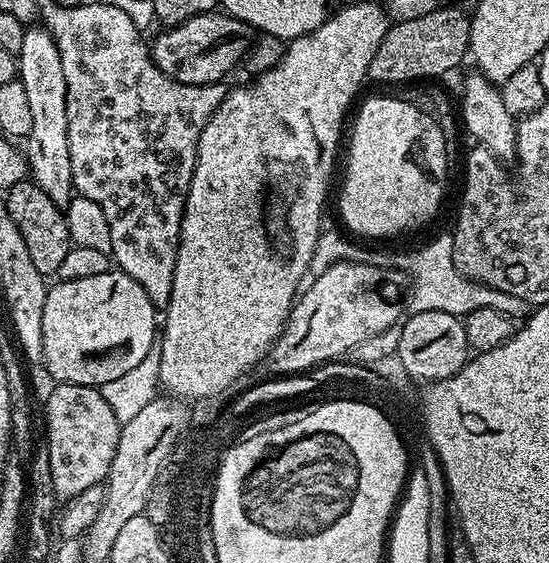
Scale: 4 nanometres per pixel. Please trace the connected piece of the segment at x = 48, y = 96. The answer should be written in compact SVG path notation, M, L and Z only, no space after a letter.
M35 23L24 31L17 54L17 80L25 87L33 127L25 139L25 156L30 180L35 182L53 203L66 207L73 196L73 163L69 155L69 119L67 118L67 88L61 55L53 35L42 24Z

